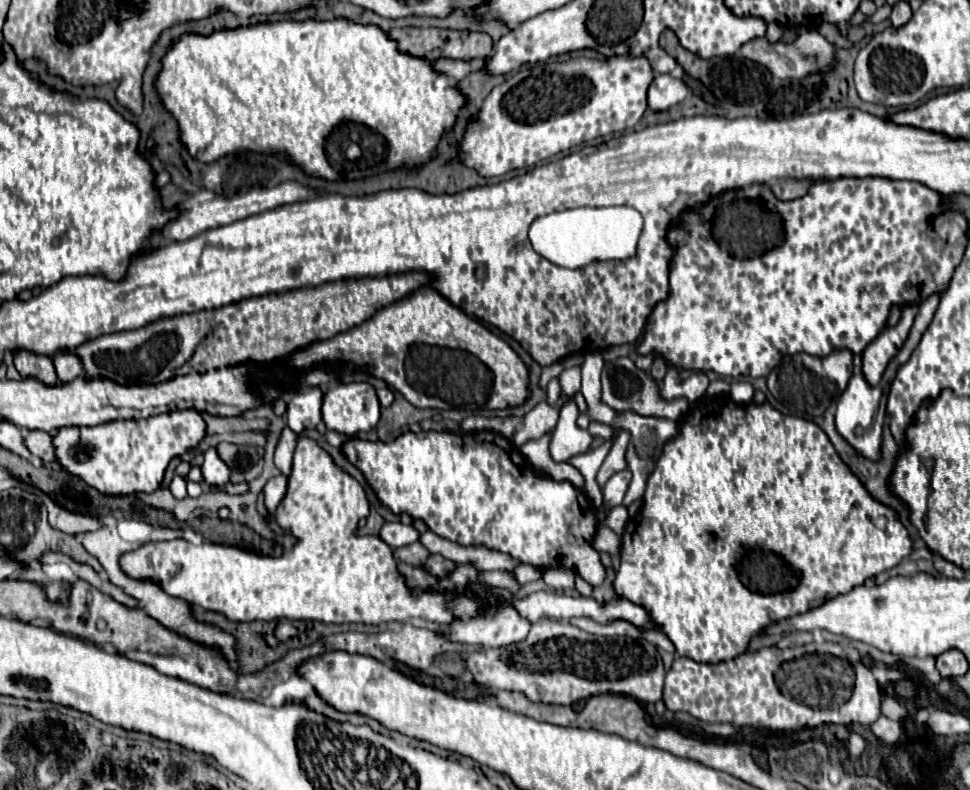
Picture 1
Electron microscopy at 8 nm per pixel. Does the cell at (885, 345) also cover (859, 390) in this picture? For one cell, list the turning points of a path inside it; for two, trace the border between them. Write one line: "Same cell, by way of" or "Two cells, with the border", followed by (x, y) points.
Two cells, with the border (861, 373), (864, 375), (866, 382), (870, 384), (870, 386), (877, 386), (880, 383), (880, 380), (882, 380), (884, 374)

